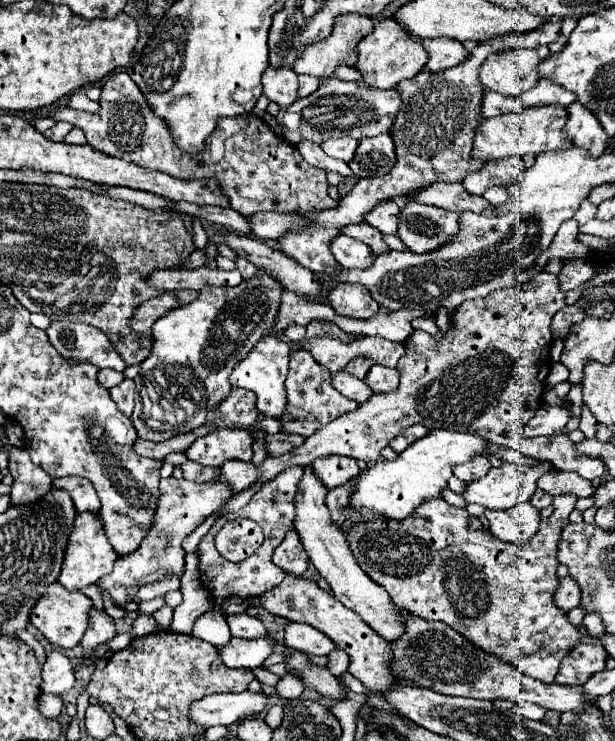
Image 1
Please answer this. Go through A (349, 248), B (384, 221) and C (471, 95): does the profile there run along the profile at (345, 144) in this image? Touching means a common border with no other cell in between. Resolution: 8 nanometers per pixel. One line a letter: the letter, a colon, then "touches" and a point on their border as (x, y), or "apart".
A: apart
B: apart
C: apart

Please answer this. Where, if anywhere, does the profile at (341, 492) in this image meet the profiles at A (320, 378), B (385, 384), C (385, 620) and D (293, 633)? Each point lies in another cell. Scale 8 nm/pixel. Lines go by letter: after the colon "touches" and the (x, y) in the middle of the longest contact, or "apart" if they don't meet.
A: apart
B: apart
C: touches (329, 510)
D: apart

